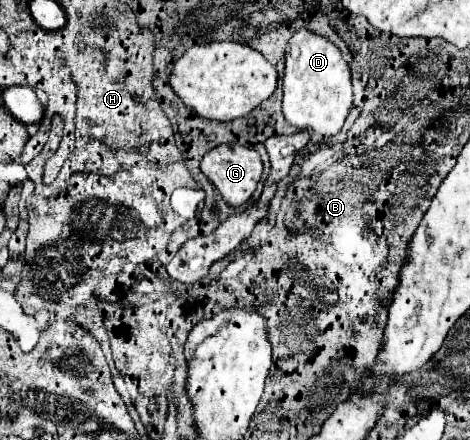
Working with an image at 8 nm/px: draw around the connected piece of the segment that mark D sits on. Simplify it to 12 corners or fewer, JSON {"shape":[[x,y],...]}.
{"shape":[[298,29],[286,49],[284,117],[324,137],[352,107],[350,63]]}

